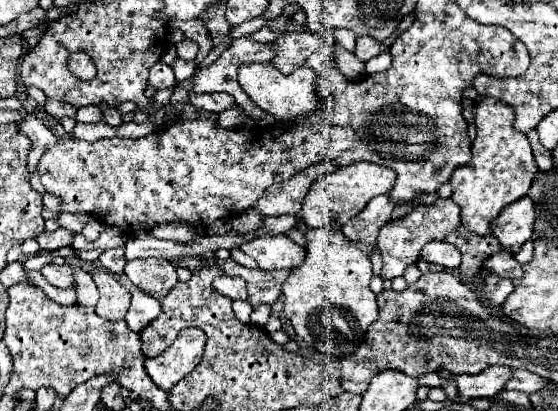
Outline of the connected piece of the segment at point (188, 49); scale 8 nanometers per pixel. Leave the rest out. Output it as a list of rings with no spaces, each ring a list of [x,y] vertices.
[[[183,39],[175,47],[177,47],[177,55],[185,61],[193,61],[195,55],[197,55],[197,43],[191,41],[191,39]]]

